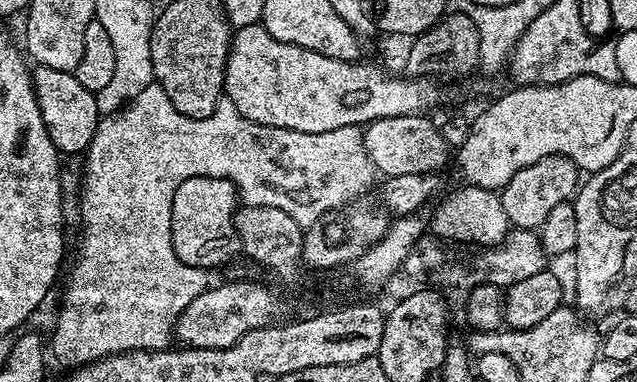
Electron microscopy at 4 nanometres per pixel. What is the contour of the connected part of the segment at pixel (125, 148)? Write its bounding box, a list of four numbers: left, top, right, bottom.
[49,83,377,357]

